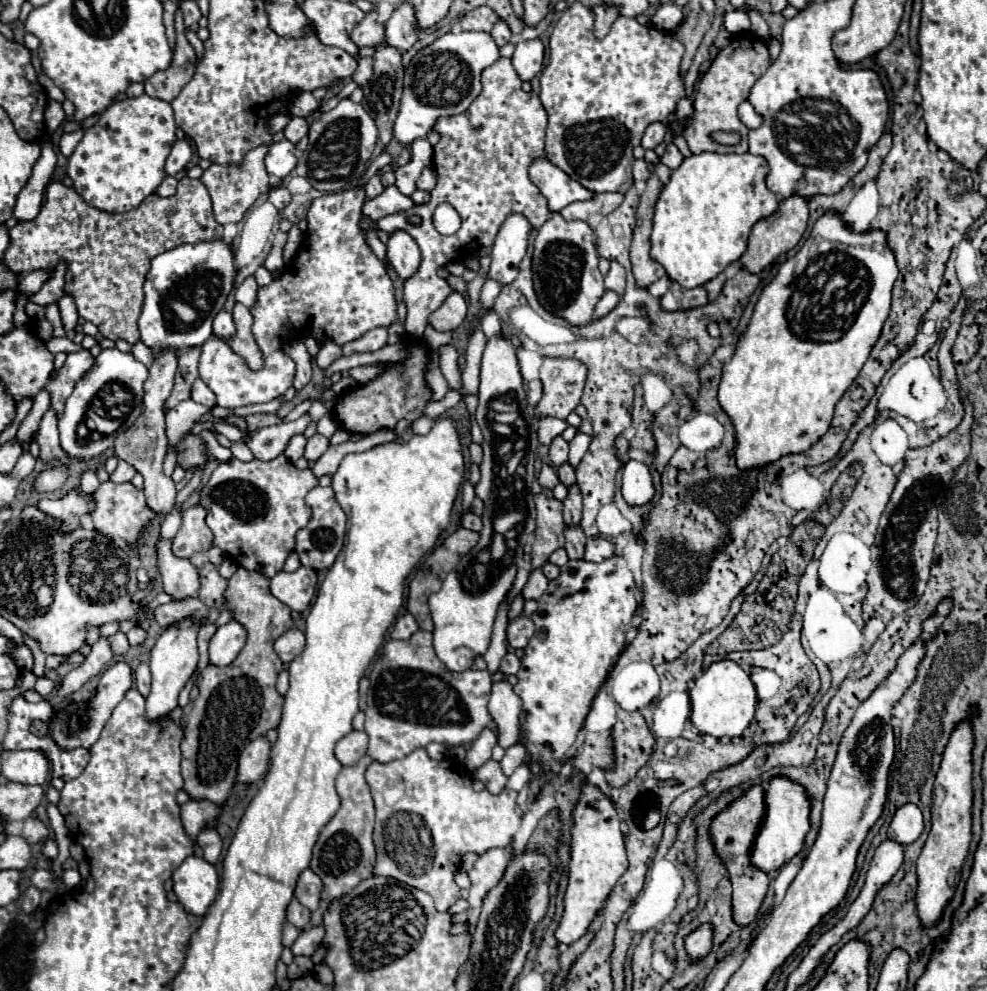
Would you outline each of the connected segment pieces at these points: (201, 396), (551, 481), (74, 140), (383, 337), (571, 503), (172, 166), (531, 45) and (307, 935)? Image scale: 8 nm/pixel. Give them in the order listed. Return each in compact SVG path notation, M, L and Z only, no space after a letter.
M202 380L194 382L192 400L198 402L198 404L204 404L204 406L216 406L216 396L214 396L214 392L212 392Z
M542 466L542 472L540 472L540 476L538 476L538 482L540 482L540 486L542 488L550 488L550 490L554 490L558 484L560 484L560 480L558 480L558 476L554 474L554 470L552 470L552 466Z
M76 130L76 132L64 134L64 136L60 138L60 152L62 152L66 158L74 152L74 148L76 148L76 144L80 142L82 134L84 134L84 130Z
M374 328L368 334L364 334L362 338L342 346L342 354L350 356L350 354L356 354L356 352L376 352L378 348L382 348L386 344L386 340L388 340L386 328Z
M576 486L568 488L568 498L564 500L564 526L572 528L578 526L582 520L582 496L578 494Z
M176 140L176 144L172 146L172 152L170 152L168 160L166 160L166 174L176 176L180 170L184 170L190 156L192 156L190 144L186 140Z
M540 40L520 42L512 56L512 66L522 82L530 82L540 70L544 62L544 46Z
M310 926L310 928L302 930L298 940L292 946L294 956L312 956L316 952L316 948L320 946L322 938L324 938L324 928L322 926Z

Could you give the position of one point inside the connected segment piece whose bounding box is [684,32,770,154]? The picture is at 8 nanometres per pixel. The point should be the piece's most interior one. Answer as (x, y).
(736, 68)

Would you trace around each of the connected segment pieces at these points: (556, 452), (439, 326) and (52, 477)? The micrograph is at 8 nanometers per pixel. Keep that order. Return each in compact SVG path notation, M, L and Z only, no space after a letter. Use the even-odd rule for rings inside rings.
M562 436L554 438L554 442L550 444L550 460L554 466L562 466L568 462L568 442Z
M452 292L438 310L428 316L428 324L438 332L454 332L466 318L466 302L458 292Z
M62 466L62 468L50 468L42 474L38 474L36 482L34 482L34 488L40 490L40 492L48 492L48 490L58 490L64 480L68 478L68 470Z

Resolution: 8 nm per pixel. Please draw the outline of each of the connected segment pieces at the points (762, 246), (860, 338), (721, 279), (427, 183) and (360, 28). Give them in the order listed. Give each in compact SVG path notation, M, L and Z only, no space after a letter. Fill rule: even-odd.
M790 196L790 198L782 200L782 202L780 202L780 208L778 208L770 218L760 220L760 222L752 228L750 238L748 238L748 250L746 250L746 252L742 254L742 258L740 258L742 268L746 268L746 270L752 272L752 274L762 272L762 270L764 270L768 264L772 264L780 254L792 250L792 248L800 242L800 238L802 238L802 234L804 234L804 230L806 230L806 222L808 222L808 204L806 204L804 198L800 198L800 196Z
M834 210L822 214L816 220L810 238L804 242L804 246L798 250L798 254L788 258L780 266L780 270L774 276L774 280L762 290L762 294L760 294L760 298L758 298L758 302L754 306L752 320L750 320L746 332L740 336L732 360L722 370L722 382L720 382L720 390L718 390L718 400L720 400L722 408L724 408L724 412L732 418L732 424L736 428L736 462L738 462L738 468L744 470L744 468L750 468L750 466L764 466L764 464L770 464L770 462L786 456L786 454L796 454L796 452L808 450L830 428L830 420L832 420L836 402L852 386L852 382L856 380L856 376L862 370L864 362L868 360L870 350L874 348L876 340L880 338L882 326L884 326L884 322L886 322L886 318L890 314L890 292L892 292L892 286L894 286L896 278L898 278L896 256L888 248L884 230L854 232L844 222L842 214L838 214Z
M718 274L716 278L712 278L710 282L706 282L706 284L704 284L704 288L708 290L708 300L710 300L710 302L720 294L720 290L722 290L724 282L726 282L726 276L724 276L724 274Z
M433 167L425 168L418 181L417 181L417 189L424 190L426 192L430 192L434 186L436 186L437 176Z
M368 12L364 16L364 20L358 22L352 32L352 38L360 48L382 44L386 40L386 36L384 36L384 24L378 22L378 12Z

